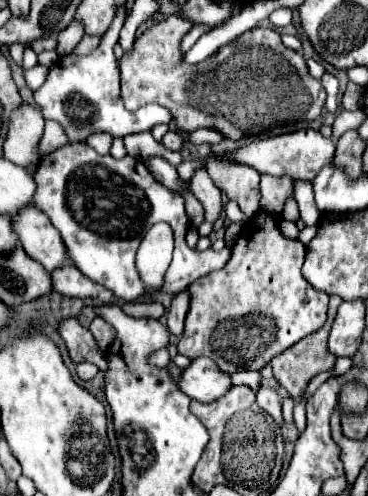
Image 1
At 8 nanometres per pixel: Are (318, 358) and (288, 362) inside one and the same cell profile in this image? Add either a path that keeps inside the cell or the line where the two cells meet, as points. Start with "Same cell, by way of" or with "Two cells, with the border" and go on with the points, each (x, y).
Same cell, by way of (305, 364)

